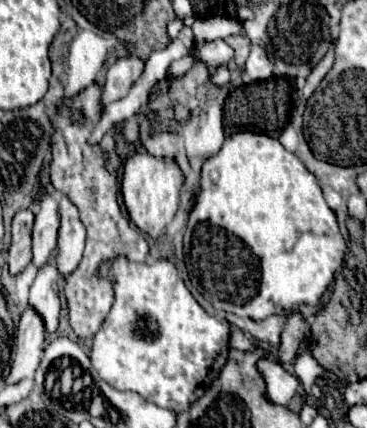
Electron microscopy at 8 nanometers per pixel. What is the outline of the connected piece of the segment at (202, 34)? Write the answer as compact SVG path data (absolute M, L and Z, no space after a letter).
M213 17L213 19L197 19L191 29L195 33L195 39L199 43L213 41L213 39L225 39L233 33L241 33L243 23L235 17Z

